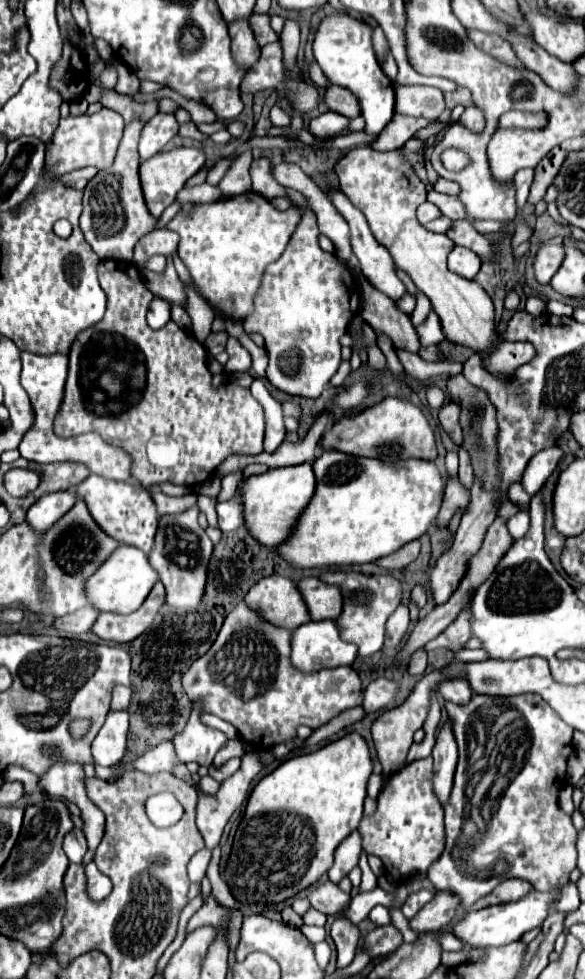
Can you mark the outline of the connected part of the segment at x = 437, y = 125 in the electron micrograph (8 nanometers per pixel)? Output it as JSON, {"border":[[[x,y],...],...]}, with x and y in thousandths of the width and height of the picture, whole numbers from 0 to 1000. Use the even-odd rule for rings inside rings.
{"border":[[[749,123],[718,132],[718,134],[711,135],[709,139],[715,141],[733,141],[735,139],[745,139],[761,129],[761,125]]]}

